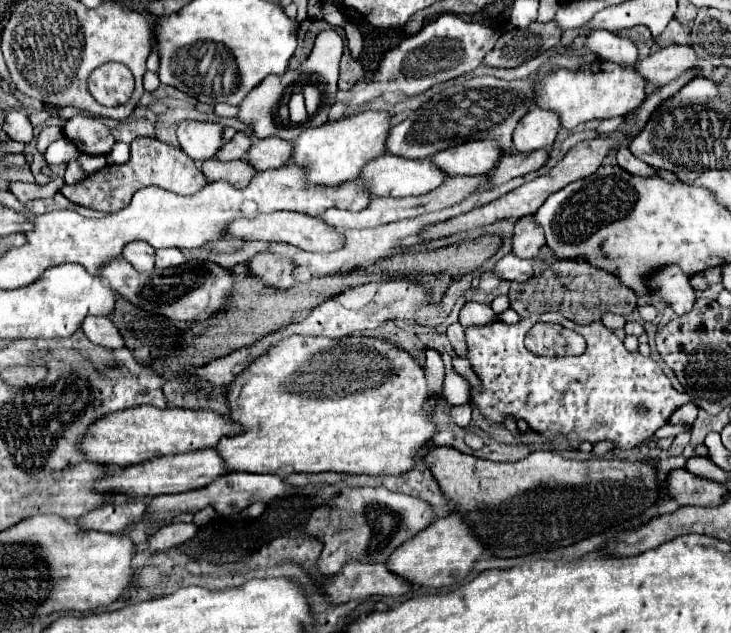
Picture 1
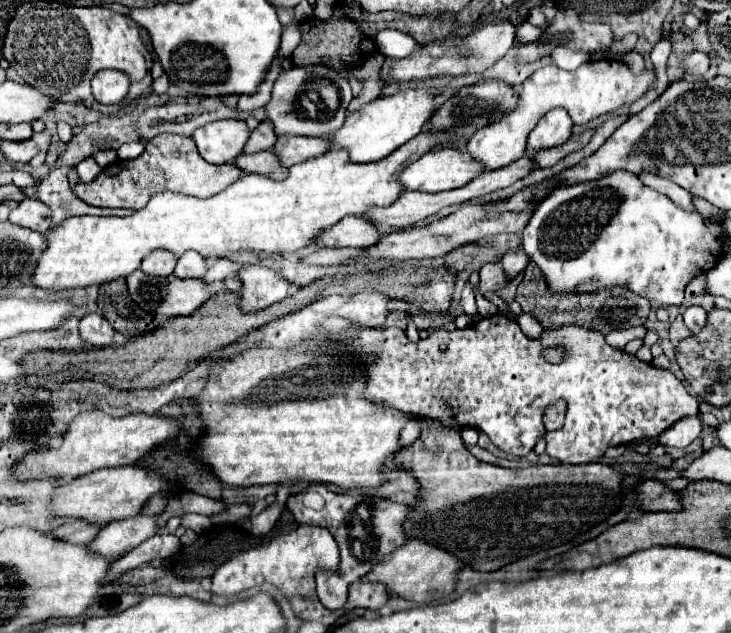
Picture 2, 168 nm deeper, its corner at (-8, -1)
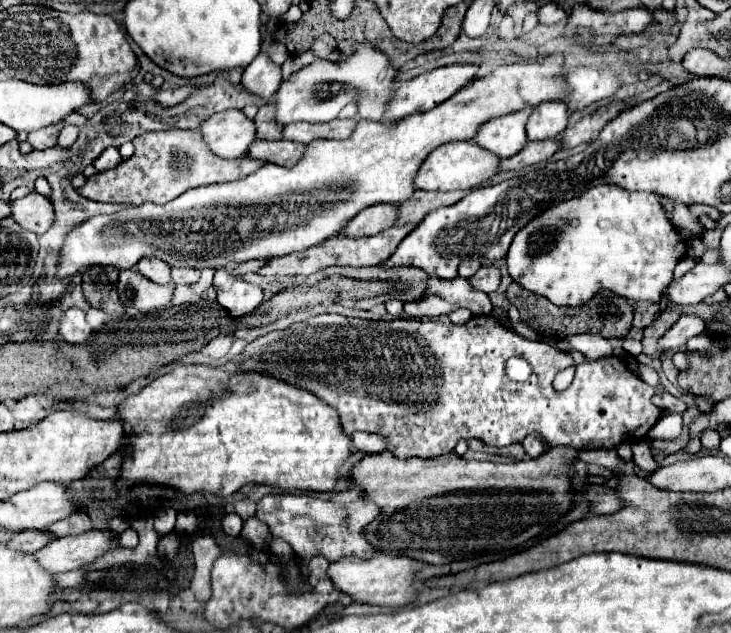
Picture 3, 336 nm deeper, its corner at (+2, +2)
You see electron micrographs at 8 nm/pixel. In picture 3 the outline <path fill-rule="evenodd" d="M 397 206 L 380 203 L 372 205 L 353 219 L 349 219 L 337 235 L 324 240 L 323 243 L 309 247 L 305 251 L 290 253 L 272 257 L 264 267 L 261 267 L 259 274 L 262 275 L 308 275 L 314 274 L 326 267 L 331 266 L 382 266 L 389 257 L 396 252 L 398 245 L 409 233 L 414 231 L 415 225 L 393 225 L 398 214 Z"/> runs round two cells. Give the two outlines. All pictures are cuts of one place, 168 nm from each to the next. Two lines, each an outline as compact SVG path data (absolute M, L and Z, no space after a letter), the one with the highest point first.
M392 204L372 205L360 211L355 218L349 219L337 236L351 236L352 239L371 237L392 227L398 213L397 206Z
M393 225L384 231L372 235L371 237L362 237L359 239L352 239L351 236L337 236L324 240L323 243L309 247L305 251L290 253L288 255L281 255L272 257L267 261L264 267L261 267L259 274L262 275L308 275L314 274L326 267L331 266L382 266L382 263L388 261L389 257L396 252L398 245L409 233L414 231L415 225Z

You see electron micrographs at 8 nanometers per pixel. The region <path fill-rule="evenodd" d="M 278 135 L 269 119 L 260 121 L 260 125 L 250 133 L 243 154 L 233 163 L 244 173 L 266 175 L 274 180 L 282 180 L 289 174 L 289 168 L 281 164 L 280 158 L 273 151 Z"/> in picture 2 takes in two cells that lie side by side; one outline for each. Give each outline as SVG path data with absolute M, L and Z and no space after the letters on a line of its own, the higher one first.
M269 119L260 121L260 125L250 133L250 139L243 153L255 153L273 150L278 135L274 132L274 126Z
M273 150L243 153L237 156L233 163L244 173L262 174L274 180L282 180L289 174L289 168L281 164Z

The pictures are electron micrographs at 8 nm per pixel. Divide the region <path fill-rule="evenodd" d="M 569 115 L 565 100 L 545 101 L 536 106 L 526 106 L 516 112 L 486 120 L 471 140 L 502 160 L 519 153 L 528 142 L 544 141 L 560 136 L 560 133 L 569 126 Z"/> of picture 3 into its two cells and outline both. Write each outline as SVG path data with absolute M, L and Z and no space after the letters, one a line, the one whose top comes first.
M565 100L545 101L533 106L525 127L528 141L557 138L569 126L569 115Z
M526 106L516 112L486 120L471 140L501 160L513 157L529 142L525 127L532 110L533 106Z

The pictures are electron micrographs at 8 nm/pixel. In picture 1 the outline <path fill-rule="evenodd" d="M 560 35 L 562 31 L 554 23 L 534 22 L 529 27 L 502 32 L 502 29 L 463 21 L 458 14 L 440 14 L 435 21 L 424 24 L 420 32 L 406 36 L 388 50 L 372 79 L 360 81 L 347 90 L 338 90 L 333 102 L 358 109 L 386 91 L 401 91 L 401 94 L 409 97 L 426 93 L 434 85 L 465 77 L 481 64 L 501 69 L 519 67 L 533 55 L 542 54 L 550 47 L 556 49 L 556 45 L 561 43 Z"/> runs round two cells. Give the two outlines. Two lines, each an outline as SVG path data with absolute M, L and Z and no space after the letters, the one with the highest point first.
M440 14L435 21L424 24L420 32L406 36L397 46L388 50L372 79L360 81L347 90L338 90L333 102L358 109L386 91L401 91L401 94L409 97L426 93L434 85L465 77L479 67L482 58L493 49L501 34L502 29L463 21L458 14Z
M541 22L502 32L493 49L482 58L482 64L501 69L519 67L533 55L542 54L550 47L556 49L561 43L560 35L562 31L556 24Z

